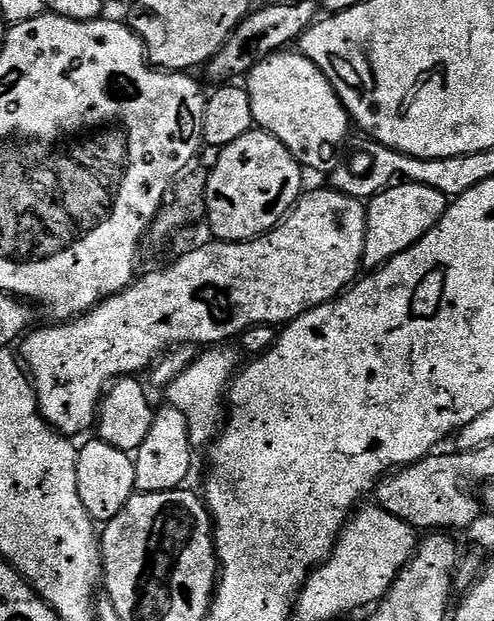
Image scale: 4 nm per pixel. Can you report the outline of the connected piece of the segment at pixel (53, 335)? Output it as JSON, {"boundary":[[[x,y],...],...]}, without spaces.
{"boundary":[[[329,186],[314,188],[303,191],[298,198],[298,203],[290,209],[285,220],[277,224],[271,232],[265,236],[257,236],[255,240],[244,240],[241,242],[209,242],[202,244],[199,248],[194,248],[191,252],[186,252],[175,264],[168,268],[162,268],[159,272],[150,272],[147,276],[139,275],[133,284],[129,284],[122,292],[114,296],[109,296],[103,300],[91,312],[85,316],[80,316],[76,320],[53,323],[52,328],[35,327],[21,341],[20,360],[28,369],[30,383],[34,385],[34,393],[38,395],[38,410],[43,420],[50,427],[56,429],[64,436],[78,438],[85,428],[93,429],[96,424],[98,409],[102,403],[104,393],[109,389],[115,380],[133,377],[138,374],[141,368],[149,369],[163,354],[179,345],[199,346],[222,346],[233,338],[238,338],[242,333],[258,325],[285,326],[304,312],[310,312],[314,308],[319,308],[321,304],[327,304],[330,300],[337,300],[351,284],[355,283],[360,276],[362,265],[362,254],[364,252],[364,238],[366,237],[366,204],[357,196],[349,196],[343,192],[336,192]]]}

